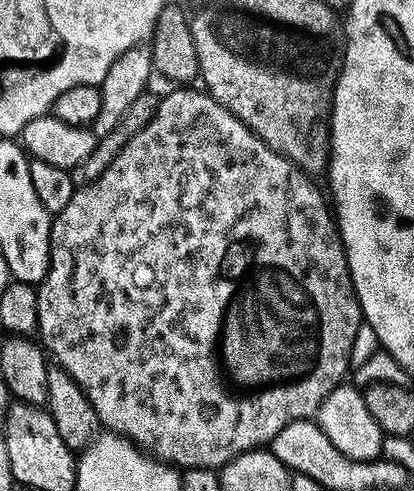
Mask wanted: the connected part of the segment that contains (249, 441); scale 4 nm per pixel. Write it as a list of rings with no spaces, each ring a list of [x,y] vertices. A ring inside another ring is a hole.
[[[176,86],[172,88],[173,92],[163,93],[158,102],[158,110],[154,110],[154,118],[150,118],[150,122],[146,122],[143,130],[138,130],[138,134],[134,134],[134,138],[130,138],[130,142],[126,142],[126,146],[120,151],[118,158],[114,158],[114,162],[110,162],[110,166],[106,166],[102,178],[90,182],[90,186],[77,188],[74,198],[70,198],[69,204],[61,212],[53,215],[52,229],[50,230],[50,266],[46,270],[46,278],[36,288],[36,297],[38,298],[36,332],[44,352],[52,360],[56,359],[53,361],[58,367],[66,370],[66,374],[70,374],[70,378],[74,378],[74,382],[78,382],[78,386],[82,386],[86,398],[90,398],[90,406],[94,406],[94,414],[98,414],[101,425],[109,433],[123,436],[125,440],[135,444],[145,453],[151,454],[155,459],[169,466],[175,466],[177,469],[215,468],[219,470],[225,464],[229,464],[238,454],[271,445],[272,439],[286,426],[290,426],[290,422],[311,420],[315,417],[322,402],[330,394],[330,390],[345,383],[347,376],[344,375],[347,374],[348,368],[350,369],[352,364],[354,334],[358,334],[362,317],[358,294],[354,290],[354,282],[350,278],[350,266],[344,253],[344,244],[340,240],[337,221],[330,211],[330,204],[326,196],[326,201],[324,201],[323,194],[312,185],[315,184],[313,177],[305,176],[304,171],[297,164],[292,164],[285,156],[278,154],[270,146],[266,146],[266,142],[262,142],[262,138],[255,136],[236,115],[230,110],[226,110],[226,106],[222,106],[206,90],[197,88],[196,86]]]

